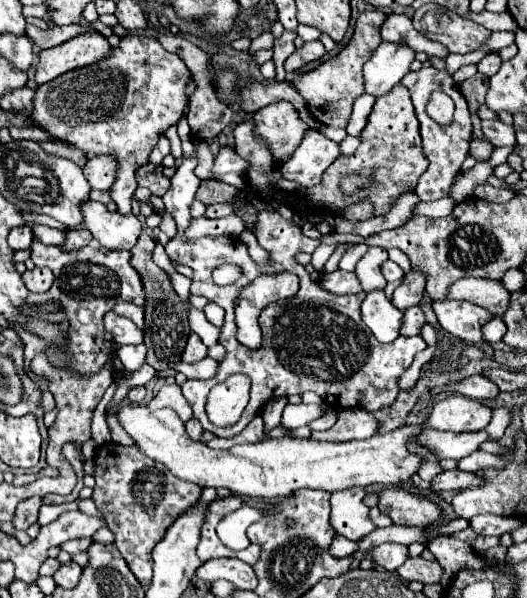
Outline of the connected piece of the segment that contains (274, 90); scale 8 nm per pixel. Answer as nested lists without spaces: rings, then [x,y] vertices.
[[[254,82],[254,84],[250,84],[248,88],[244,88],[240,92],[240,98],[242,98],[242,110],[252,112],[252,114],[258,112],[260,108],[272,104],[272,102],[288,100],[288,102],[294,104],[294,108],[298,112],[302,112],[304,120],[312,118],[308,108],[306,108],[304,98],[288,82],[282,82],[282,84],[278,84],[278,82],[272,82],[272,84],[258,84],[258,82]]]

